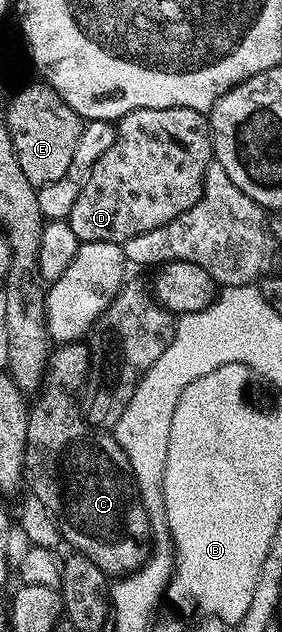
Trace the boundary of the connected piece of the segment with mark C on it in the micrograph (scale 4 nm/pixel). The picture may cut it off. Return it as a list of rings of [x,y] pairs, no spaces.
[[[84,341],[59,344],[49,354],[42,390],[35,396],[36,404],[31,404],[28,413],[24,483],[27,490],[39,497],[42,505],[52,512],[60,527],[61,540],[69,543],[75,554],[94,561],[105,576],[123,577],[139,571],[147,563],[152,553],[152,523],[140,499],[140,490],[136,487],[136,478],[122,445],[118,445],[115,434],[90,426],[84,419],[81,404],[72,396],[72,391],[85,390],[89,362],[88,345]]]

